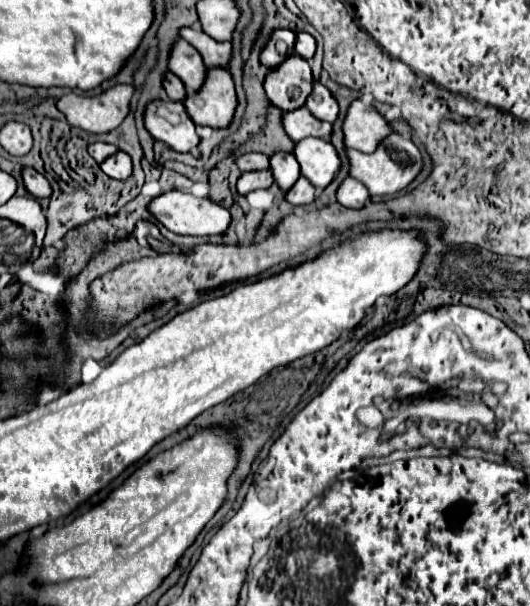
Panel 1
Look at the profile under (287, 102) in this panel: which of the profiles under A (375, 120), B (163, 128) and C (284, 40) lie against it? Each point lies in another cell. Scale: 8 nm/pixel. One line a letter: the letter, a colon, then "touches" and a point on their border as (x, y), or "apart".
A: apart
B: apart
C: touches (282, 63)

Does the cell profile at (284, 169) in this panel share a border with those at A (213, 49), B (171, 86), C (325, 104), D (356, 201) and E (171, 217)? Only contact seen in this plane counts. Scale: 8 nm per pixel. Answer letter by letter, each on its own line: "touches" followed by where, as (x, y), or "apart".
A: apart
B: apart
C: apart
D: apart
E: apart

